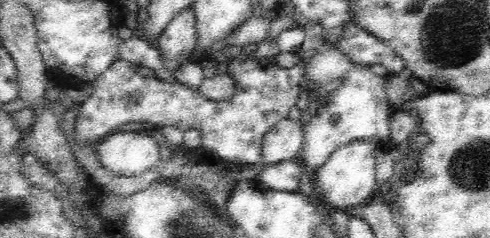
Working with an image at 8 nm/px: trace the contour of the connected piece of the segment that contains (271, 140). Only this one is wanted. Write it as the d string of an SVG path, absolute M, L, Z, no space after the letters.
M284 118L270 126L261 146L261 161L274 165L287 159L298 158L304 141L301 119Z

